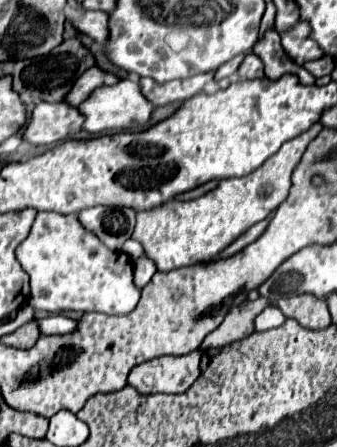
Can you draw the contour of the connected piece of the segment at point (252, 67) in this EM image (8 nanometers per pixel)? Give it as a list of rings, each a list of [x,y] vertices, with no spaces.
[[[249,53],[237,73],[243,79],[255,79],[255,77],[261,79],[261,77],[265,77],[265,73],[263,73],[263,61],[259,61],[259,57],[255,57],[255,53]]]

